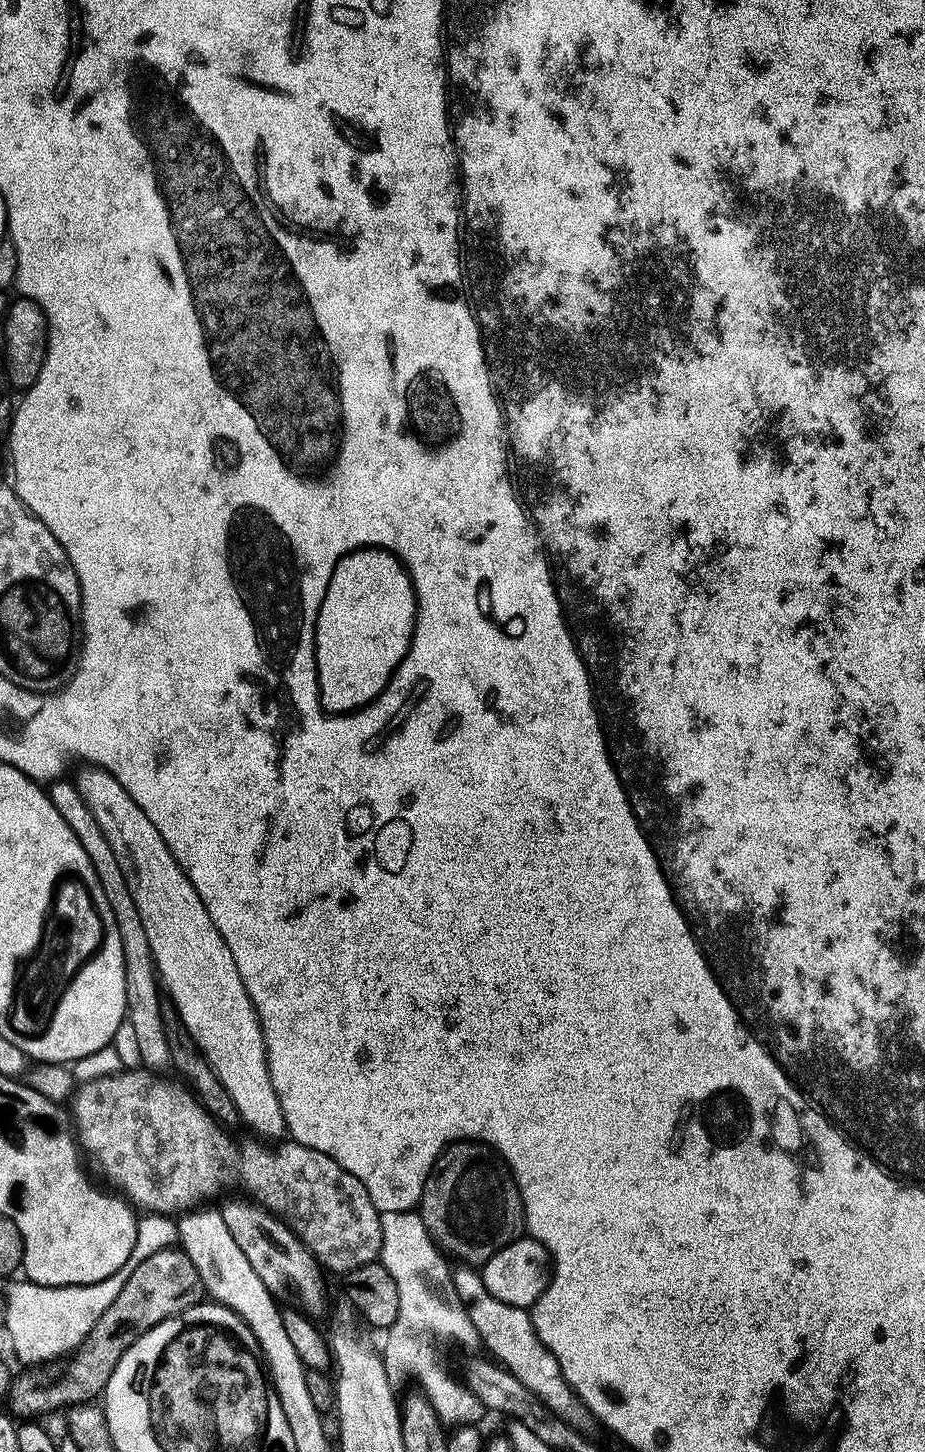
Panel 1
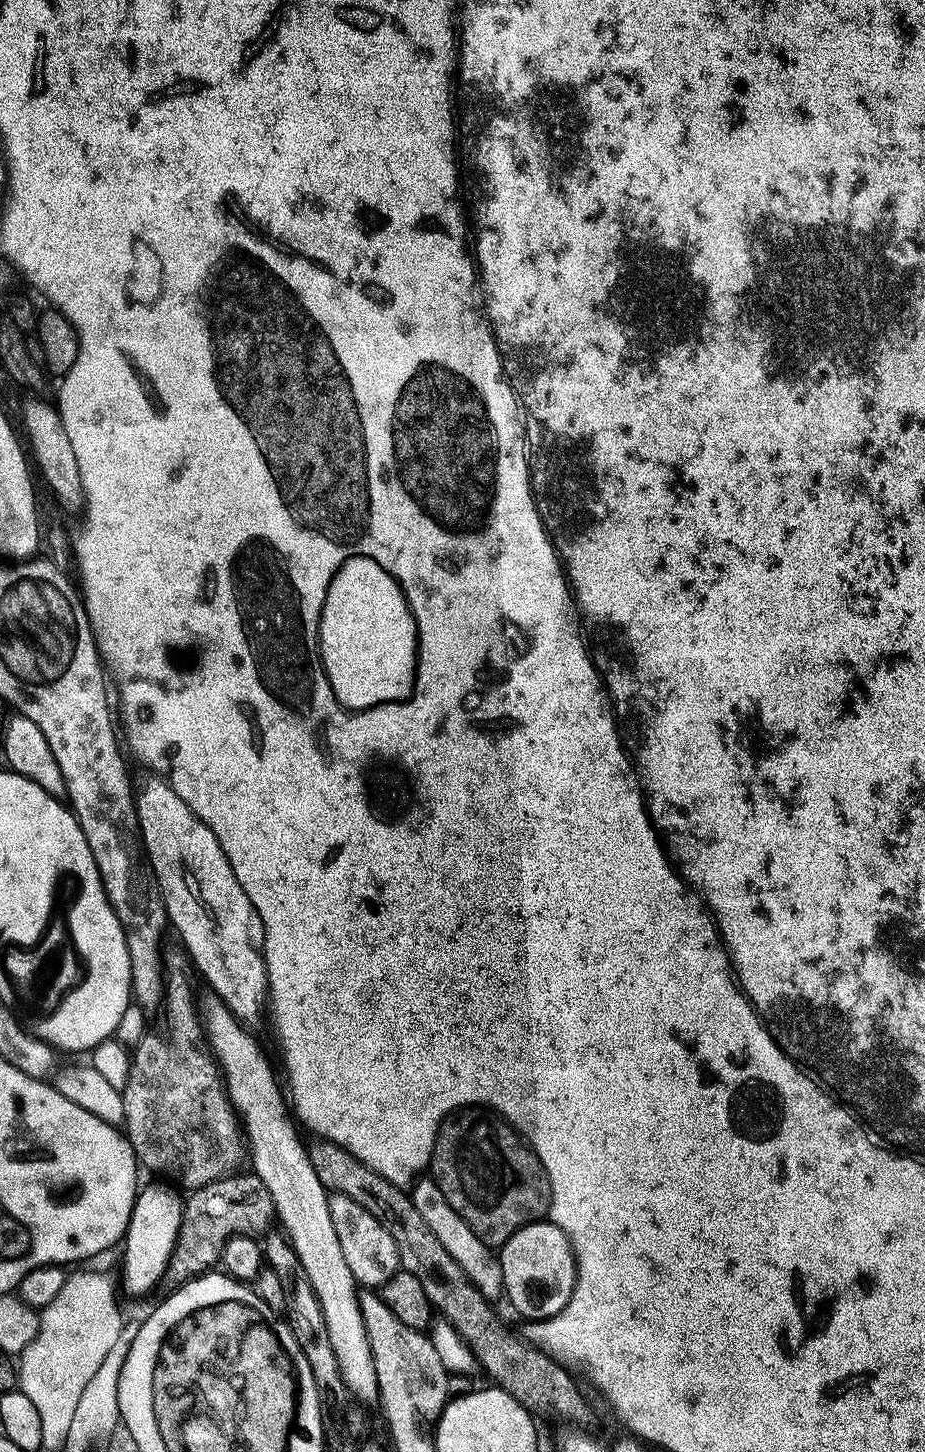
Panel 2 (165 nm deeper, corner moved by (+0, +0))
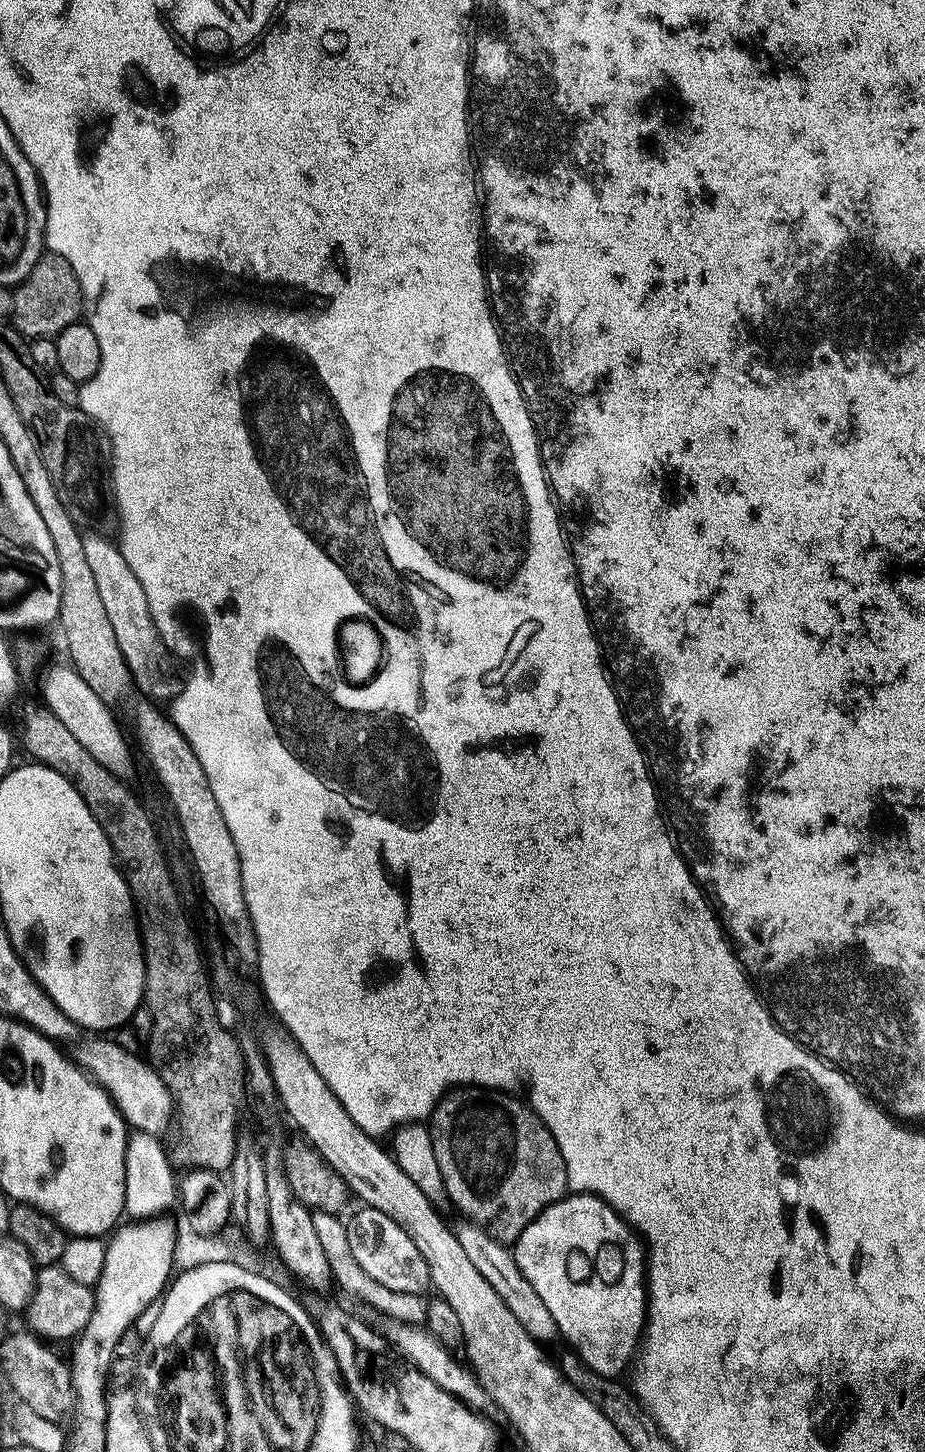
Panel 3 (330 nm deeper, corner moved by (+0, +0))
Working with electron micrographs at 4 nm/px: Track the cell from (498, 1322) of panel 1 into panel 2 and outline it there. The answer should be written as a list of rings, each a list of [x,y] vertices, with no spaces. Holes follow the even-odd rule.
[[[417,1179],[410,1195],[414,1206],[418,1206],[418,1214],[422,1214],[422,1219],[426,1221],[426,1226],[430,1226],[430,1230],[434,1230],[438,1242],[442,1242],[442,1246],[446,1248],[446,1254],[450,1254],[450,1258],[454,1258],[454,1262],[458,1262],[458,1266],[462,1266],[462,1270],[470,1277],[472,1284],[489,1298],[501,1295],[504,1275],[499,1255],[493,1249],[488,1248],[486,1242],[482,1242],[482,1238],[478,1238],[478,1234],[474,1234],[474,1230],[470,1230],[470,1226],[464,1221],[462,1214],[458,1214],[458,1210],[454,1210],[454,1206],[450,1206],[450,1202],[446,1202],[446,1194],[442,1194],[442,1190],[436,1185],[435,1180]]]

